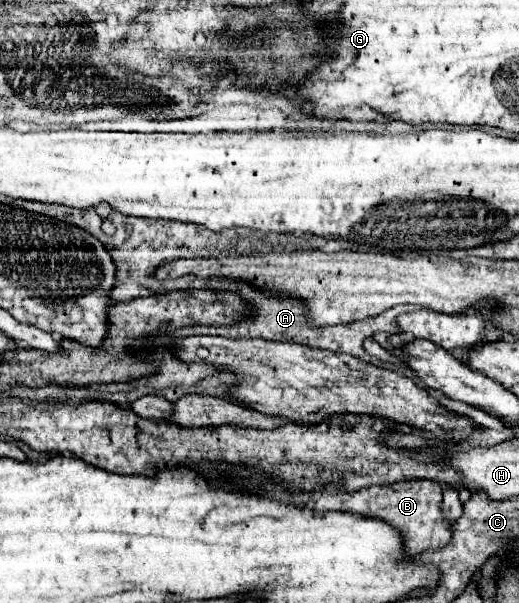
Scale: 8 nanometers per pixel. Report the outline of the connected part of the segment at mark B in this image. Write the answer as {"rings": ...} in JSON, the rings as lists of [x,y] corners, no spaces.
{"rings":[[[405,480],[387,486],[369,486],[357,492],[341,492],[337,486],[327,486],[315,500],[315,512],[353,512],[365,518],[377,518],[389,522],[393,528],[401,530],[405,560],[427,552],[441,550],[451,540],[451,524],[443,520],[441,508],[441,486],[431,480]]]}

